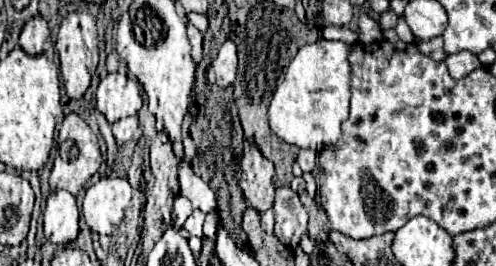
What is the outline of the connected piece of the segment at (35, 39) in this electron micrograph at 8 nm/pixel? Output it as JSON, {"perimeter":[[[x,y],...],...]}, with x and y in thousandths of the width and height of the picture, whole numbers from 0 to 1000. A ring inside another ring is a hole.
{"perimeter":[[[65,60],[40,128],[40,173],[56,195],[56,203],[85,203],[105,173],[105,143],[101,143],[101,113],[97,113],[97,83],[89,75],[89,60]]]}

